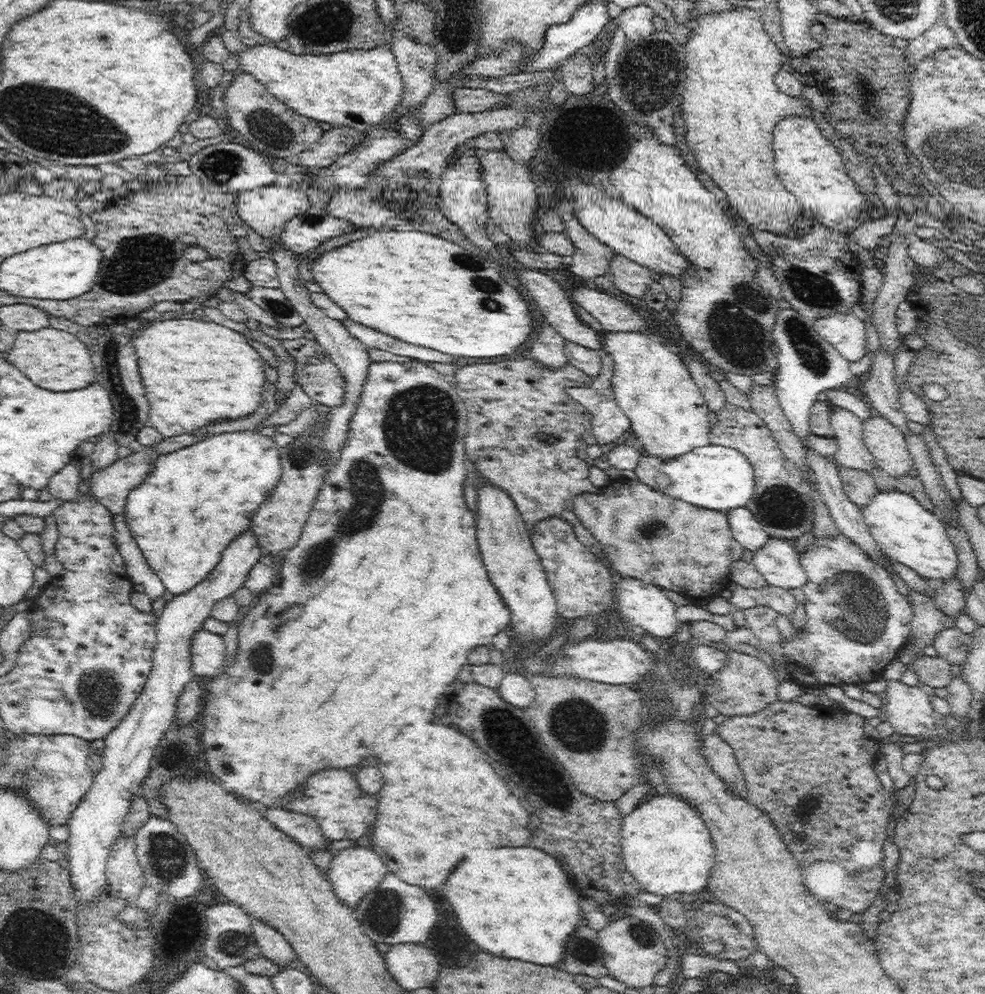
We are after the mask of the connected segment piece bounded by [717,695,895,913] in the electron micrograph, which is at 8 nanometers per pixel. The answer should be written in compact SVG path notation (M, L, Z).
M799 695L787 702L778 700L768 706L765 711L754 716L727 718L717 728L719 738L728 746L728 749L732 749L732 756L736 759L744 775L748 793L747 801L756 807L760 813L766 815L774 828L782 835L790 852L798 859L799 865L803 868L803 883L806 889L820 902L831 908L847 908L860 913L875 902L882 890L882 882L885 878L882 868L884 858L882 844L884 844L886 835L889 833L890 822L892 821L891 815L895 806L894 796L880 783L872 770L873 763L881 749L875 740L865 737L864 731L862 731L865 721L860 715L849 713L847 710L830 709L819 704L807 707L800 702Z

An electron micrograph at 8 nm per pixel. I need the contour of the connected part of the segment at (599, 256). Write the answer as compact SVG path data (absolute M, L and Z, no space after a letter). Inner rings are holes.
M564 213L566 234L575 242L576 250L571 258L570 272L582 280L594 280L609 272L615 252L590 234L572 213Z

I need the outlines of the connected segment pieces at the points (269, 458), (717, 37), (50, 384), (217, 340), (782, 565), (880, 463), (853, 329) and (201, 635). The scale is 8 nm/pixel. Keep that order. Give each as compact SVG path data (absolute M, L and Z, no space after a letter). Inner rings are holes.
M256 431L213 435L192 446L164 453L152 474L129 492L122 517L148 567L176 598L195 589L211 575L236 532L252 525L250 520L258 504L268 496L272 486L276 486L278 478L278 449L270 437Z
M744 8L736 12L712 13L693 24L686 50L686 88L682 109L685 125L685 142L694 152L698 166L716 182L730 205L732 216L744 223L751 232L762 231L782 239L803 239L801 228L802 206L782 186L774 170L772 130L776 122L794 112L805 112L796 97L783 93L774 80L774 72L783 64L782 54L766 35L759 11Z
M44 327L34 332L20 331L14 346L5 353L9 363L36 386L52 392L84 388L97 378L88 349L74 335Z
M186 315L156 320L132 341L152 406L154 424L150 424L160 431L163 441L206 430L208 424L222 420L246 418L260 408L267 383L264 359L242 332Z
M771 537L753 554L752 562L770 586L784 590L806 586L808 575L793 542Z
M875 415L863 423L863 437L879 470L892 478L902 478L912 470L912 459L904 437L886 419Z
M857 312L815 321L816 332L850 362L868 352L864 319Z
M198 630L190 640L191 670L198 676L216 676L224 672L224 638L206 630Z

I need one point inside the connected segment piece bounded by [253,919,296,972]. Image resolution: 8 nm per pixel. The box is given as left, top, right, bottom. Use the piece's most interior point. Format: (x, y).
(273, 947)

